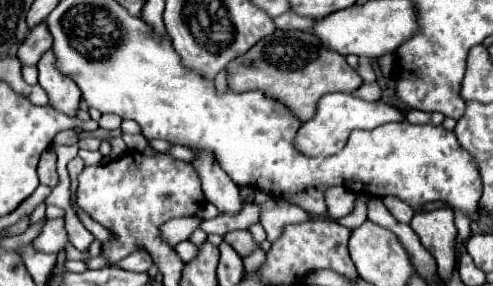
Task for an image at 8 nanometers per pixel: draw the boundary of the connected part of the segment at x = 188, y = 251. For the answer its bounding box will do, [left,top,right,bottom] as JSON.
[175,242,197,262]

